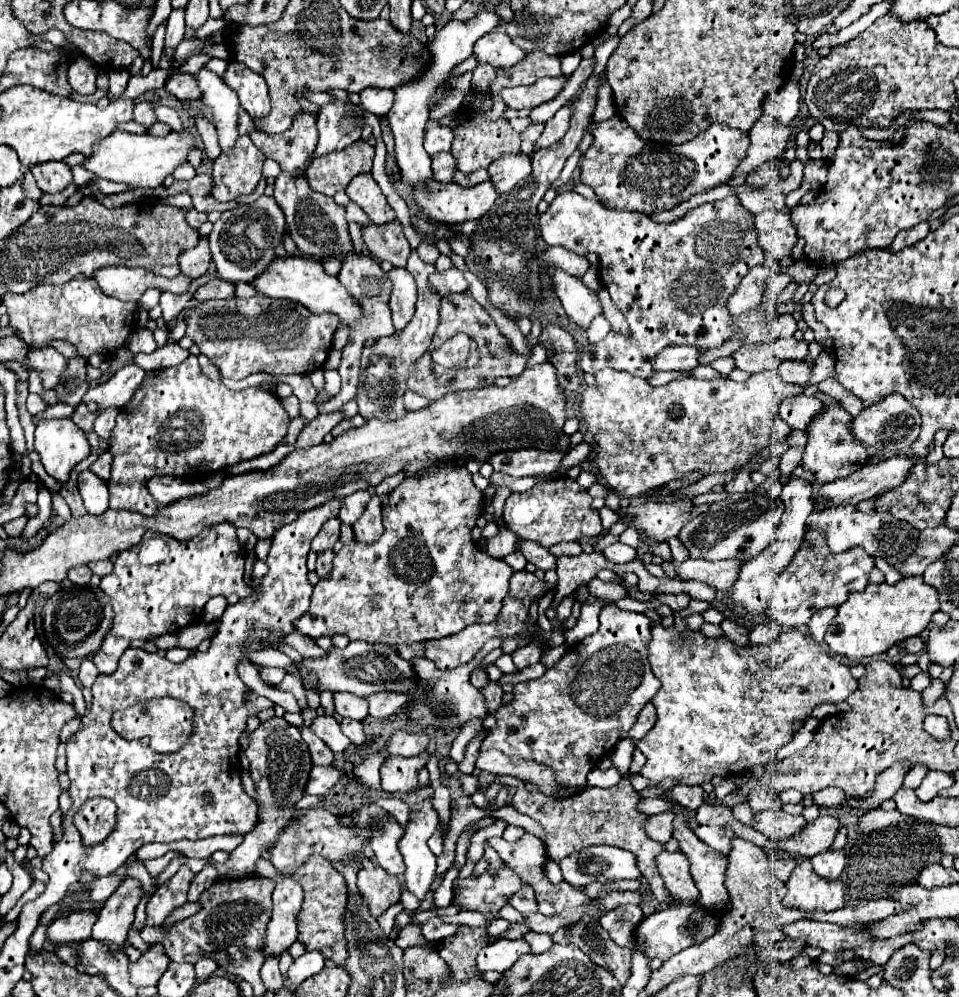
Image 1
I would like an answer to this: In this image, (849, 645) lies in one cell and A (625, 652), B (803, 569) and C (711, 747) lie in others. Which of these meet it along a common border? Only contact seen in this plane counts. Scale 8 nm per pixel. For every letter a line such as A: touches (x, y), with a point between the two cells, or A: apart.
A: apart
B: touches (849, 593)
C: touches (833, 652)

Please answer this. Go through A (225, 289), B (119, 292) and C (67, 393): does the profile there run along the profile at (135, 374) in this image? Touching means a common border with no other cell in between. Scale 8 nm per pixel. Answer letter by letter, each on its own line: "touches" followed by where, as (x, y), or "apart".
A: apart
B: apart
C: touches (86, 392)

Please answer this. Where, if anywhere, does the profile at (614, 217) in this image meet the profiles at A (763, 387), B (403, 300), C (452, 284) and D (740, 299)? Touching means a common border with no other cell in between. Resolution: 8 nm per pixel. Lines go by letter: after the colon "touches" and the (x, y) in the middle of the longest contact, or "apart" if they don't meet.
A: touches (621, 370)
B: apart
C: apart
D: touches (736, 288)

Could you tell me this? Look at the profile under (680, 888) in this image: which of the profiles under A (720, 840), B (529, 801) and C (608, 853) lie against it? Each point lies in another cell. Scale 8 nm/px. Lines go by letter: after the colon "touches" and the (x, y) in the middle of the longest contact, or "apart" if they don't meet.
A: apart
B: touches (661, 875)
C: apart

